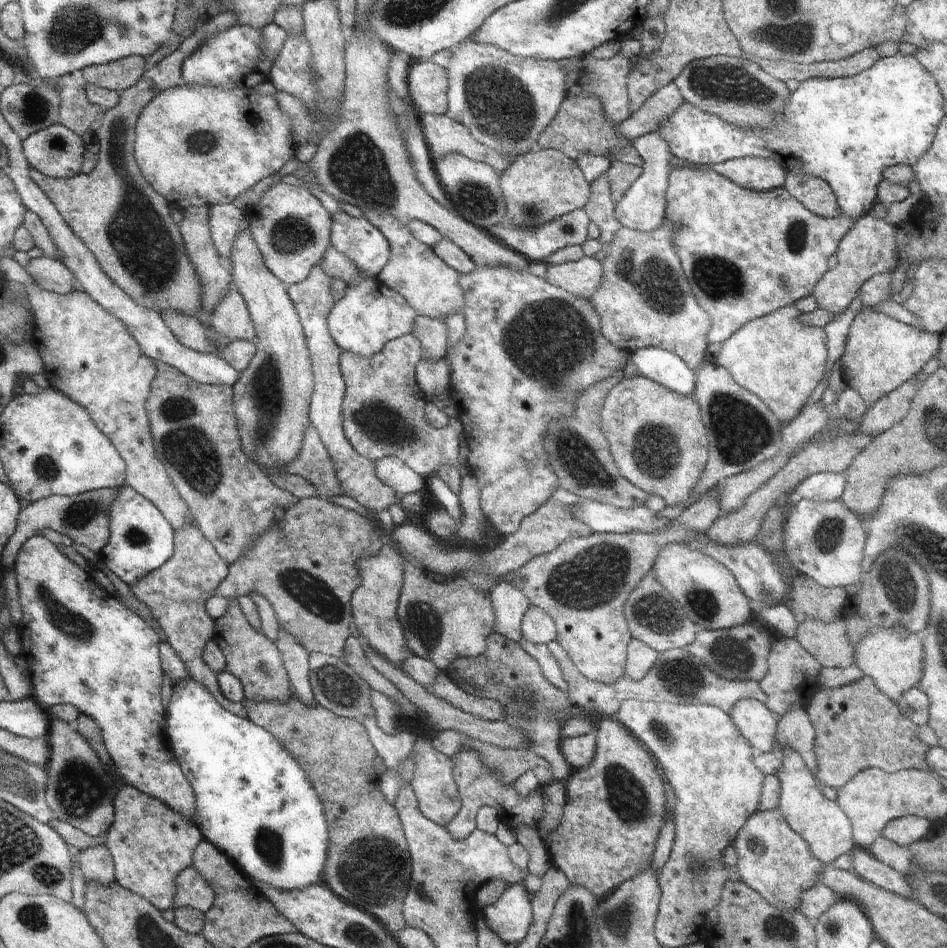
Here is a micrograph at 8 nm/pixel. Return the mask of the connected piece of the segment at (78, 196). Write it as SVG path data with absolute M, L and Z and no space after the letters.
M234 12L213 14L204 26L185 38L172 54L164 57L158 64L149 66L144 76L132 88L119 92L118 104L106 110L102 119L97 122L96 136L92 131L87 131L82 136L85 150L98 156L98 162L90 174L80 173L69 179L56 179L29 168L28 176L46 194L46 198L52 201L64 222L92 252L104 274L136 304L157 313L174 310L186 316L201 317L204 313L202 284L186 254L179 225L172 220L172 207L144 180L136 164L136 123L153 96L185 85L182 62L198 50L206 38L236 24L239 22Z

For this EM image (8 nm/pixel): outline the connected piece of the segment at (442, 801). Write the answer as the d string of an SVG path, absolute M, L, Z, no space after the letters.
M417 738L413 750L416 753L413 757L416 765L410 784L418 799L420 812L438 826L446 826L454 820L462 808L459 790L452 778L452 760L434 749L431 740Z

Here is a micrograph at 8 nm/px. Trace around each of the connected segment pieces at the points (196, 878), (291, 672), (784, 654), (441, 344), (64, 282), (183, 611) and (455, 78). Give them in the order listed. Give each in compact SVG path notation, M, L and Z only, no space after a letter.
M194 866L186 868L176 876L176 896L173 908L196 908L200 912L208 912L214 904L212 886L198 874Z
M278 626L278 640L274 642L280 651L286 672L288 673L293 694L306 706L316 706L317 702L310 686L309 653L300 646L300 642L288 634L282 626Z
M777 636L771 641L771 649L768 657L768 672L760 680L760 690L769 698L766 706L773 712L784 716L790 706L798 704L805 707L812 700L812 696L821 689L818 684L820 664L798 641L794 638Z
M418 315L414 320L414 330L411 333L420 342L422 360L436 362L436 360L442 360L447 354L448 327L442 318L434 320Z
M52 256L30 259L24 270L46 292L65 295L77 289L72 272Z
M184 524L180 530L175 530L173 540L172 558L162 564L158 570L148 572L142 580L136 580L129 589L138 601L149 608L152 618L158 621L166 634L167 643L172 646L176 656L184 662L192 679L206 686L224 710L246 717L246 708L242 703L232 703L220 693L217 674L206 666L202 658L204 646L208 638L213 636L215 628L215 619L210 618L206 612L206 600L214 597L218 584L228 576L229 564L216 554L212 544L194 524Z
M472 39L451 50L448 72L448 110L446 116L468 128L476 142L508 154L526 154L537 147L538 136L554 120L566 98L566 68L556 60L536 60L514 56L492 44L480 44Z

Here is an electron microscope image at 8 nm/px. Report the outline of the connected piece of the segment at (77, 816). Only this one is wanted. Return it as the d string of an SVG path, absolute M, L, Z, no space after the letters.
M58 718L49 720L48 744L50 758L45 766L46 774L46 804L54 813L54 819L73 826L76 834L87 834L92 838L109 832L114 822L114 800L126 782L116 771L108 770L96 756L96 752L88 746L88 742L74 732L72 728Z

